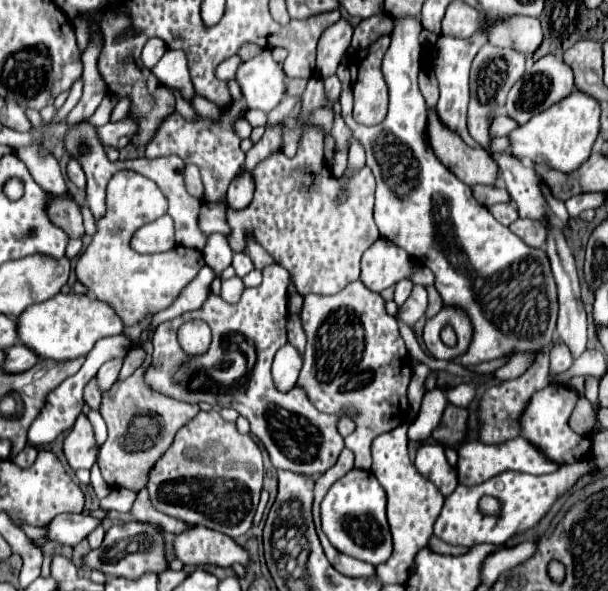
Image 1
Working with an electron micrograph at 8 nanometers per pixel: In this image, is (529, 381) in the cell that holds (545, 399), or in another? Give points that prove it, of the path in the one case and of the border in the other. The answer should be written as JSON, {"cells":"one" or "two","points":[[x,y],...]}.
{"cells":"two","points":[[519,436],[520,427],[518,426],[518,420],[521,413],[525,410],[531,397],[537,391],[544,389],[550,384]]}

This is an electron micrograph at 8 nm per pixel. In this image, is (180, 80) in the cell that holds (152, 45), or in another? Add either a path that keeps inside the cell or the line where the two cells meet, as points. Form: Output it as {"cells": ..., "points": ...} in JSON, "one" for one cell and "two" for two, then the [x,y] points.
{"cells":"two","points":[[151,70],[159,62],[159,59],[163,57],[165,51],[168,48]]}

